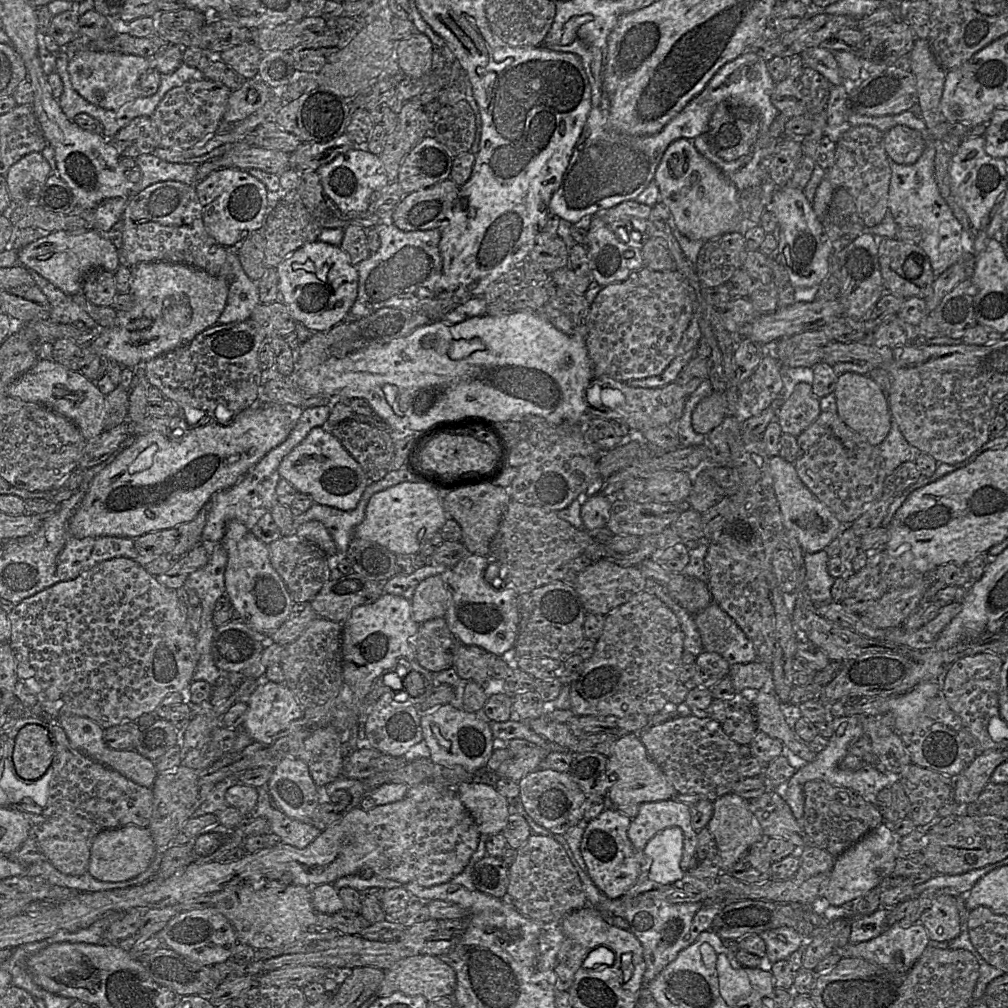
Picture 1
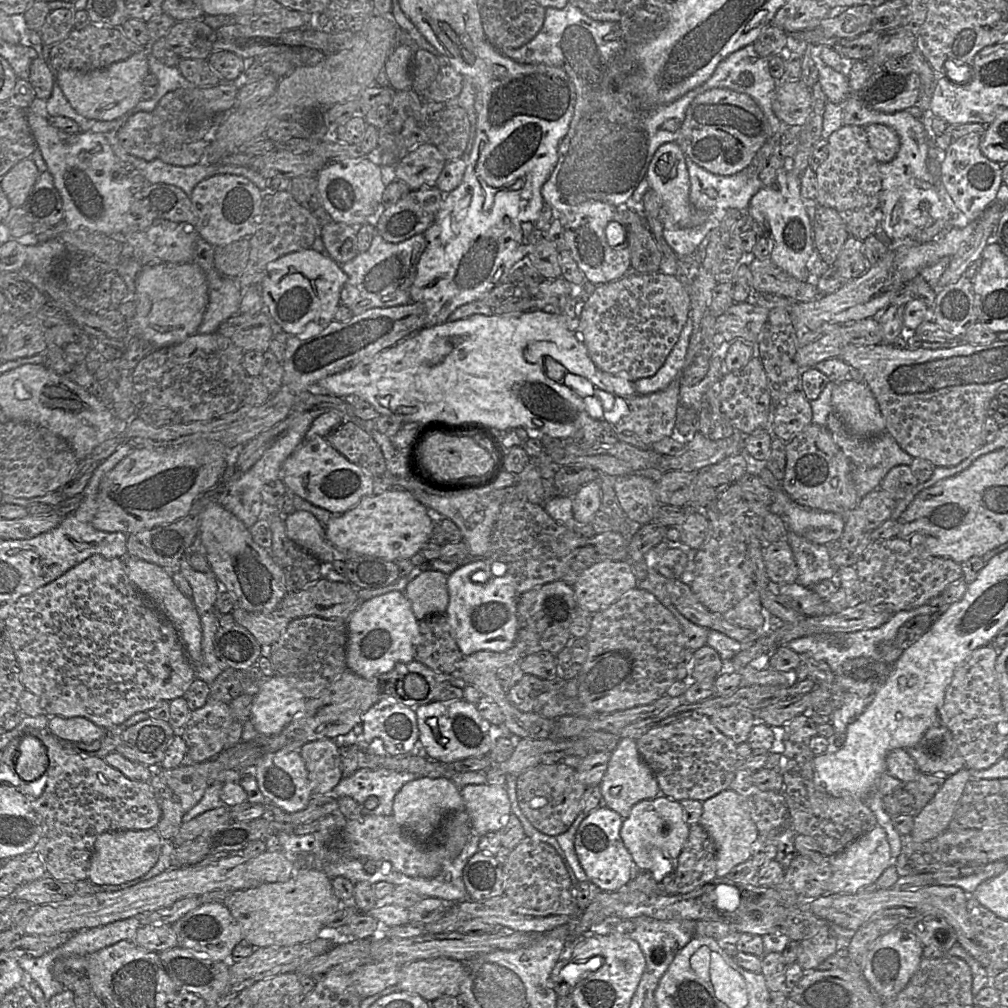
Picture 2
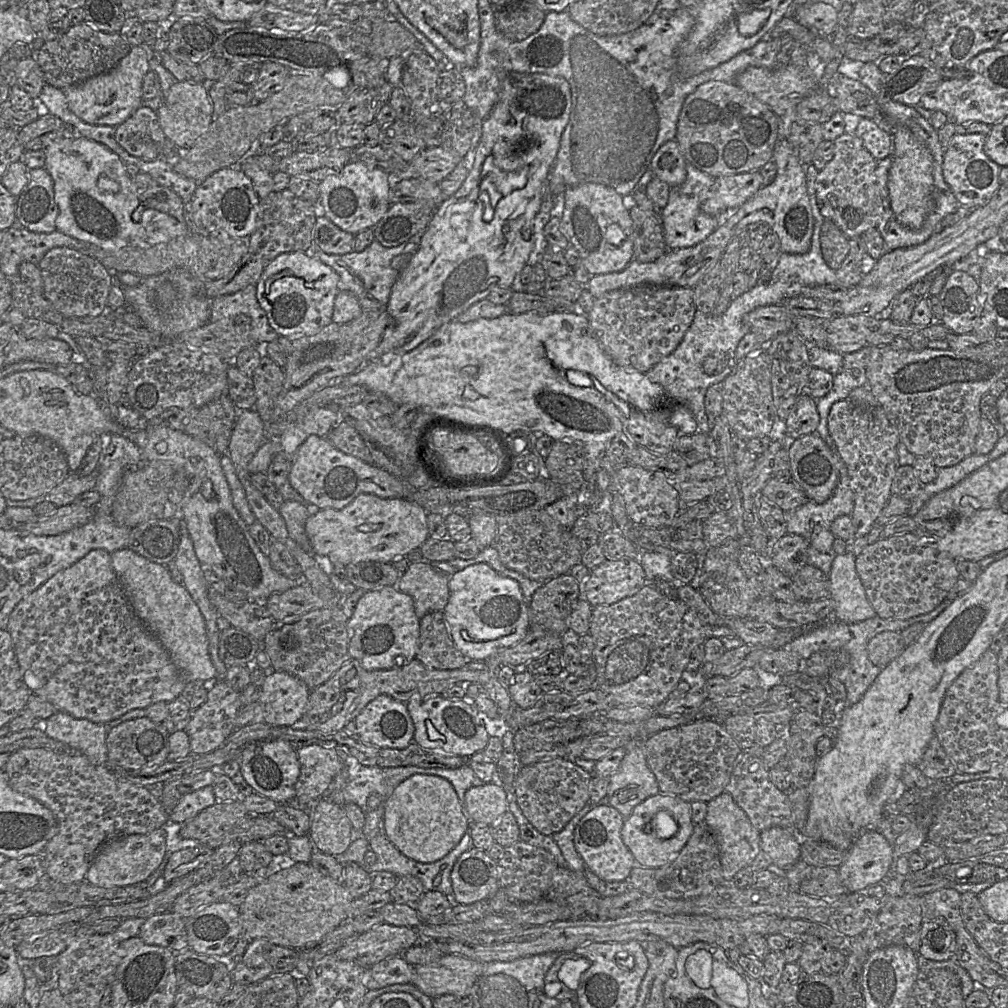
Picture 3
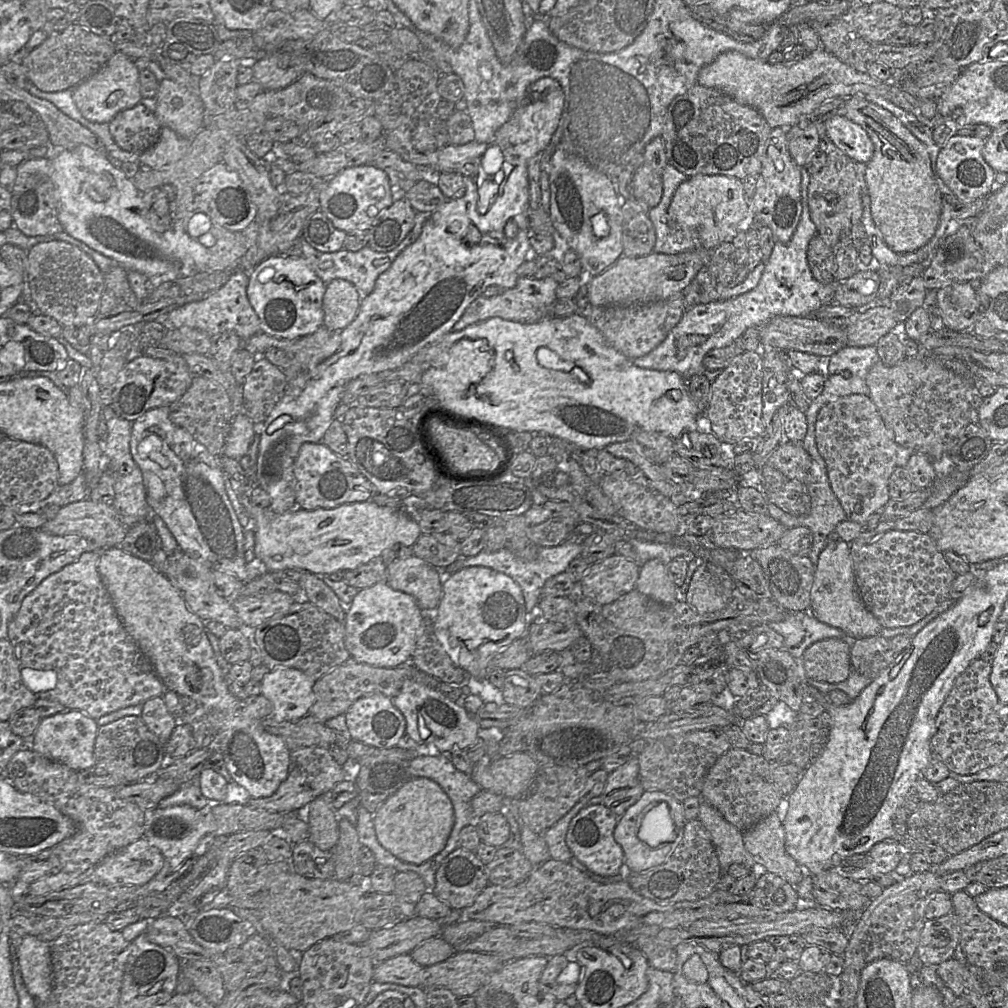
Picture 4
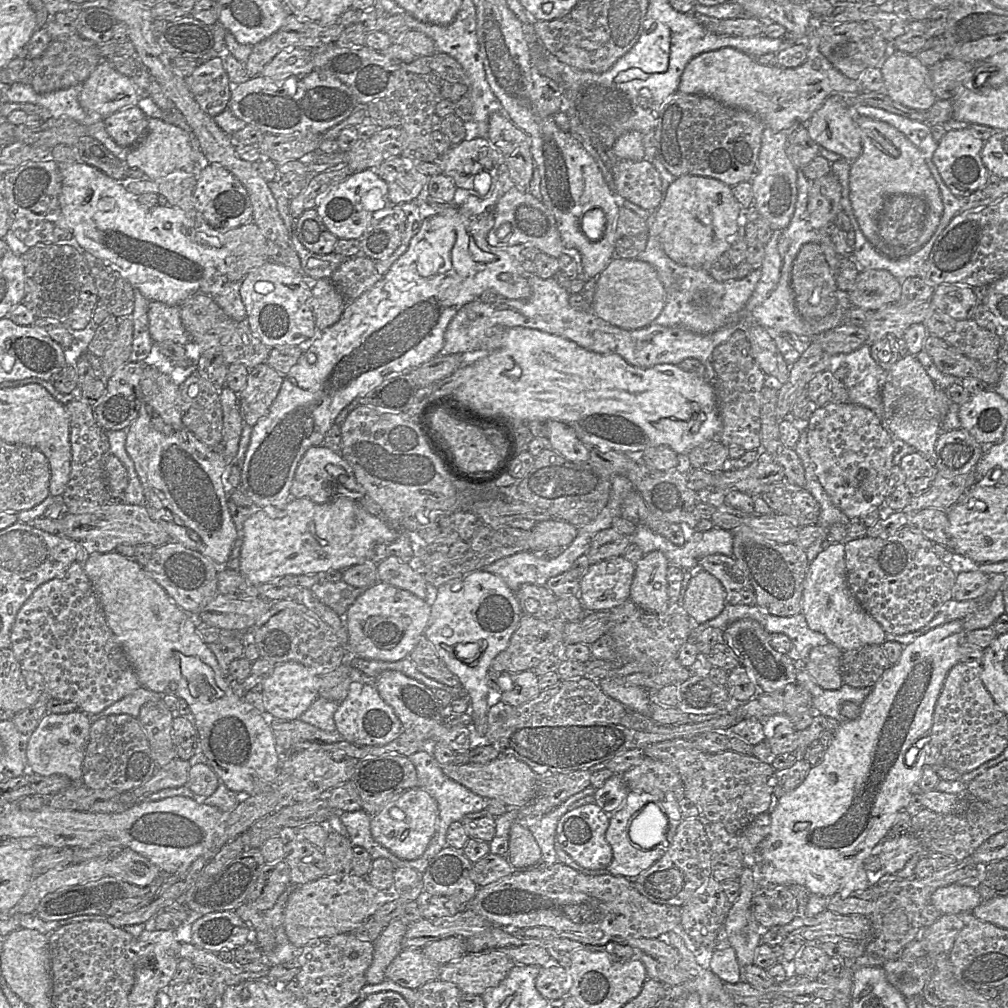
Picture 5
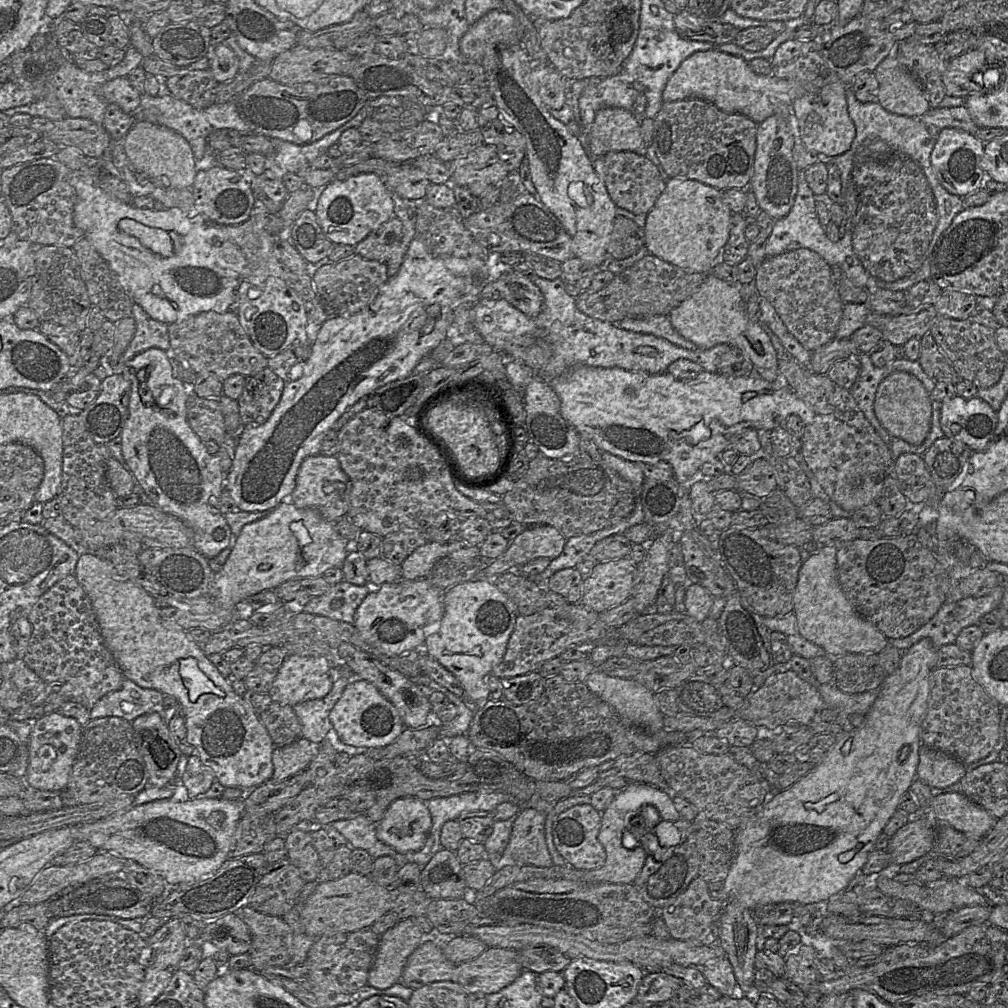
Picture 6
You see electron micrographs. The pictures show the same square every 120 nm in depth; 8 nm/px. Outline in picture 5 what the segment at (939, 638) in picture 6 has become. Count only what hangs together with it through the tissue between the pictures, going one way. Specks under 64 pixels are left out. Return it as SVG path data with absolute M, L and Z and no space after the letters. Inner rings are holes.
M1001 589L996 592L989 603L980 603L976 600L957 601L952 598L947 601L935 617L921 629L902 635L886 633L886 640L896 641L903 646L907 646L931 629L953 620L960 620L965 633L968 633L975 629L992 626L995 620L1003 613L1005 613L1005 606Z

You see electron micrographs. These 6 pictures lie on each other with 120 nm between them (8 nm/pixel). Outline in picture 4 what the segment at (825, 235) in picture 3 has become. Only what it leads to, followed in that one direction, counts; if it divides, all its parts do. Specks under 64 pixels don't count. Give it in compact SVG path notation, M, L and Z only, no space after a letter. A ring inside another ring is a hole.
M819 234L809 242L807 261L813 277L822 284L829 284L836 280L835 253Z

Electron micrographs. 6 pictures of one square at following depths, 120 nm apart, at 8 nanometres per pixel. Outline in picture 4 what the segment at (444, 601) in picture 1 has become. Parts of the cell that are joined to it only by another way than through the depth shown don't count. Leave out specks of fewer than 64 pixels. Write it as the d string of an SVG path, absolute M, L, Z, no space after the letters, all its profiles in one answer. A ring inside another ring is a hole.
M396 558L387 565L386 583L414 597L421 610L437 608L442 596L443 572L421 558Z

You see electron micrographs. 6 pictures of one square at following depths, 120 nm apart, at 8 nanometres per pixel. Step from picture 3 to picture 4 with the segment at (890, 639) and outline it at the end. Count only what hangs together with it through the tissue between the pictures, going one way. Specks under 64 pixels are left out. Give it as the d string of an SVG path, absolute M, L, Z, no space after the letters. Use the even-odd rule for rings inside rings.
M882 636L856 639L850 646L851 671L872 680L895 658L890 640Z

